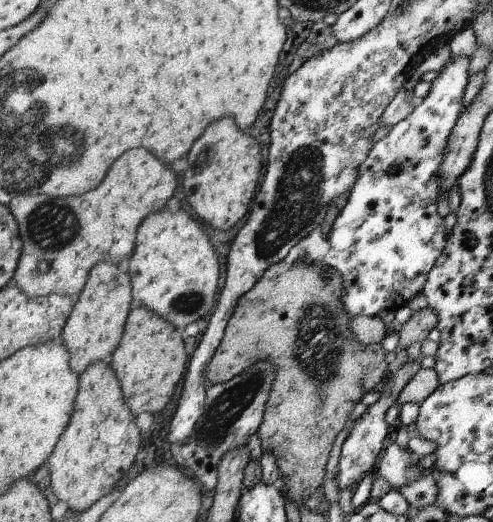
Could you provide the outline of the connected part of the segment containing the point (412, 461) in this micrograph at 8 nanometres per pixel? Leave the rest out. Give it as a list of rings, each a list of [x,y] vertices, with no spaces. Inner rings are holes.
[[[396,443],[392,444],[379,459],[377,473],[389,482],[393,489],[401,488],[421,479],[420,475],[425,468],[420,467],[418,458],[409,446],[405,448]]]

